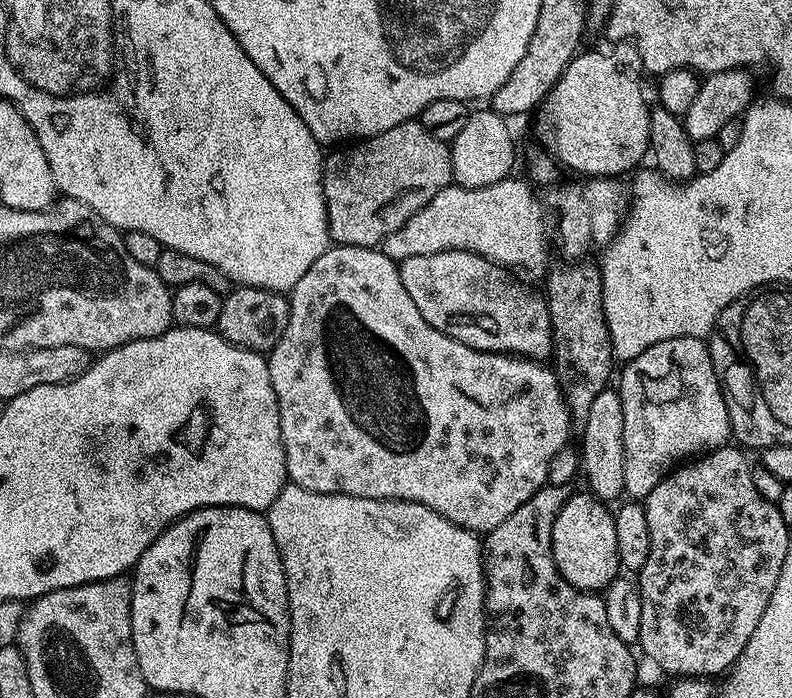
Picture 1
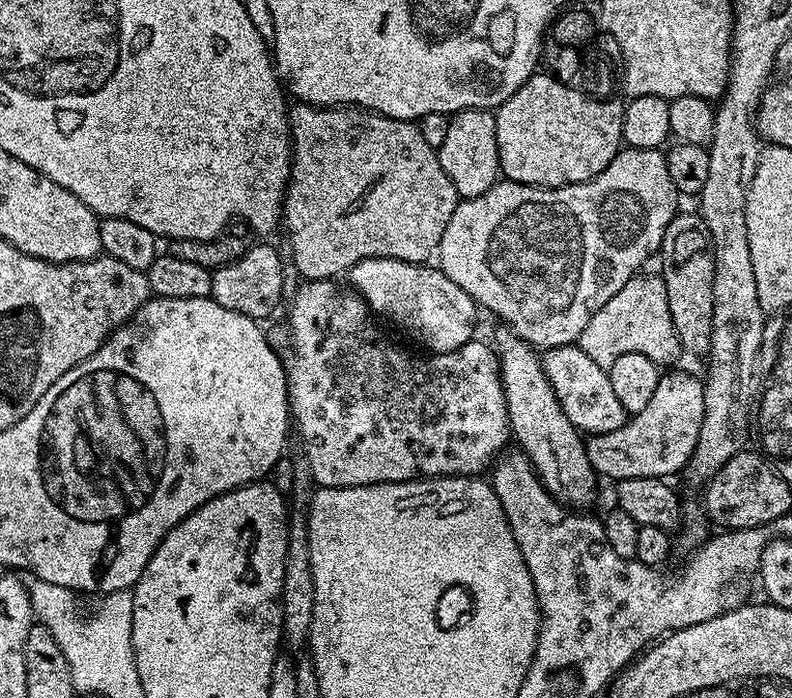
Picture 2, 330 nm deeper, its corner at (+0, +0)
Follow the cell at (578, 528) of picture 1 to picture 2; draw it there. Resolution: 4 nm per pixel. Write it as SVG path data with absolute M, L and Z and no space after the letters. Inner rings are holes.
M500 330L494 339L494 347L500 358L500 381L506 394L506 406L508 407L508 426L514 440L517 440L519 451L525 452L528 461L532 463L532 469L538 474L542 486L549 492L559 504L571 506L576 510L587 509L587 504L596 500L596 480L598 473L590 466L588 457L588 445L585 437L576 431L576 428L566 418L558 398L554 394L554 386L544 373L544 361L541 353L524 340L519 340L510 330Z

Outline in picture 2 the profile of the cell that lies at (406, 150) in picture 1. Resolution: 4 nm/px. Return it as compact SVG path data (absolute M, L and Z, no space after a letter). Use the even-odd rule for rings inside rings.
M296 102L288 109L288 126L292 137L292 172L288 175L288 191L284 193L282 224L283 227L288 227L288 242L292 246L290 264L304 280L340 278L343 272L344 275L351 273L354 265L370 258L390 258L419 265L433 259L442 242L442 233L446 231L446 225L450 222L450 214L454 214L462 197L454 190L454 182L446 178L446 170L442 170L439 151L432 148L430 142L426 142L426 138L422 138L419 123L395 120L355 106L315 108L312 104Z

